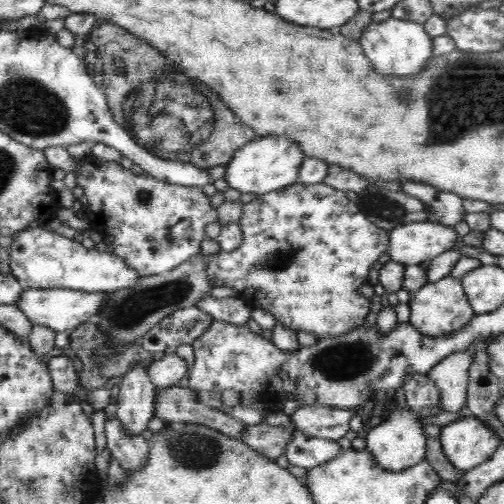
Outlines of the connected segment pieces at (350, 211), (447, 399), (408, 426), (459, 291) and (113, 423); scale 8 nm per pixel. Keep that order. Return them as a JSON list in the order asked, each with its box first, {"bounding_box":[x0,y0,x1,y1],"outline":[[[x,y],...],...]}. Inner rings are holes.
[{"bounding_box":[207,183,391,339],"outline":[[[293,183],[246,203],[239,224],[243,234],[242,245],[231,252],[220,251],[216,257],[209,258],[207,276],[214,284],[234,288],[238,292],[237,298],[245,303],[268,302],[249,306],[270,310],[276,316],[277,323],[290,331],[306,330],[320,339],[326,339],[350,334],[366,325],[371,303],[369,294],[354,290],[362,284],[366,285],[366,274],[372,262],[378,261],[391,248],[391,232],[368,221],[360,213],[359,206],[350,202],[343,191],[325,183]]]},{"bounding_box":[428,352,472,412],"outline":[[[468,352],[450,353],[428,370],[428,378],[436,384],[439,392],[437,402],[444,410],[457,412],[467,404],[469,370],[472,354]]]},{"bounding_box":[366,408,426,470],"outline":[[[400,408],[394,416],[390,416],[386,422],[380,426],[371,428],[367,434],[366,446],[368,452],[374,456],[376,462],[379,462],[381,468],[386,470],[408,469],[410,466],[418,464],[425,460],[426,436],[422,432],[422,424],[418,422],[416,409]]]},{"bounding_box":[409,277,476,338],"outline":[[[444,277],[438,282],[426,283],[409,300],[410,324],[422,335],[429,338],[444,338],[456,335],[475,320],[476,312],[467,299],[461,279]]]},{"bounding_box":[105,417,150,471],"outline":[[[110,417],[105,422],[107,448],[122,469],[144,471],[148,466],[150,443],[142,435],[127,436],[124,425],[118,417]]]}]

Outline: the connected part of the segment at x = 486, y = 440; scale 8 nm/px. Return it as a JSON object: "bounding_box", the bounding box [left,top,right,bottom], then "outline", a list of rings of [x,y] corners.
{"bounding_box":[438,413,501,473],"outline":[[[469,413],[441,426],[438,439],[452,468],[464,473],[488,461],[501,444],[496,429]]]}

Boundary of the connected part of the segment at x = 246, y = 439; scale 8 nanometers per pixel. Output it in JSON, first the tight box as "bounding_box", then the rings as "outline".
{"bounding_box":[239,422,293,460],"outline":[[[264,422],[247,426],[239,439],[258,454],[274,460],[285,454],[287,442],[290,442],[293,432],[291,427],[272,426]]]}

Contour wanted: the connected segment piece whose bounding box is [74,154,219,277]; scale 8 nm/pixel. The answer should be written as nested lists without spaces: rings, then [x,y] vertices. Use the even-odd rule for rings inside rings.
[[[89,154],[76,161],[78,187],[84,189],[88,199],[88,209],[100,219],[107,221],[108,231],[104,238],[110,241],[110,252],[127,258],[129,266],[133,266],[143,277],[148,277],[178,267],[192,256],[201,252],[201,243],[206,238],[206,224],[214,224],[216,210],[210,206],[210,200],[202,194],[196,185],[174,185],[171,182],[156,179],[154,176],[136,175],[120,163],[99,161]]]

